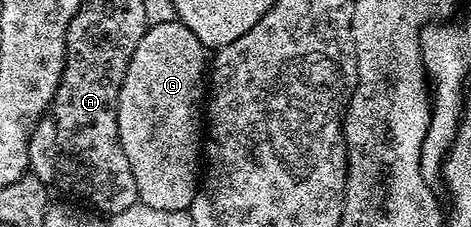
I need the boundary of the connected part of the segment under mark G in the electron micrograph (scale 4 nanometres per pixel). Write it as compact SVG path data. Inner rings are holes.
M179 19L170 23L149 25L142 35L138 47L134 47L134 55L126 67L126 79L122 79L122 91L118 95L116 122L118 135L122 143L122 151L126 151L126 159L130 159L130 171L134 171L134 183L138 183L138 201L141 205L149 205L158 211L188 211L202 180L202 106L206 101L206 50L204 44L184 26Z

